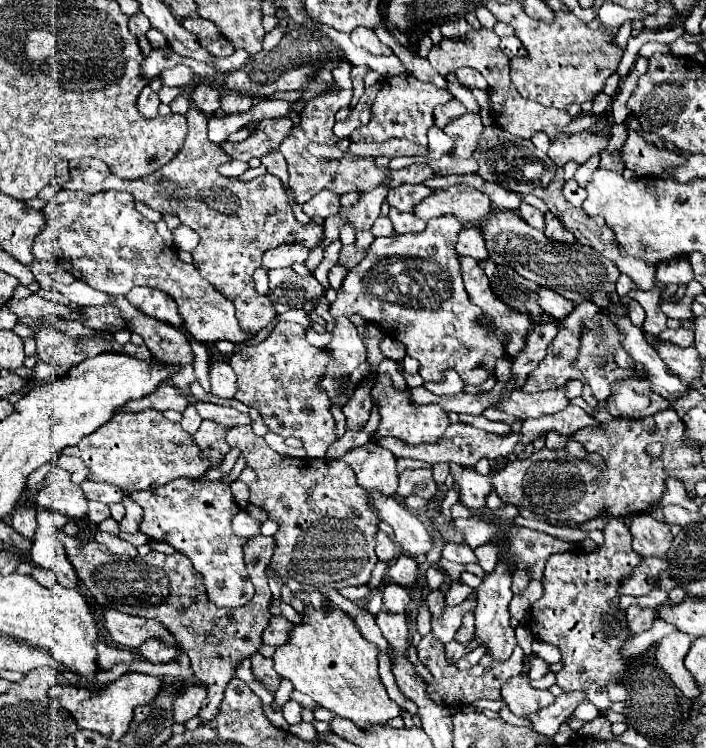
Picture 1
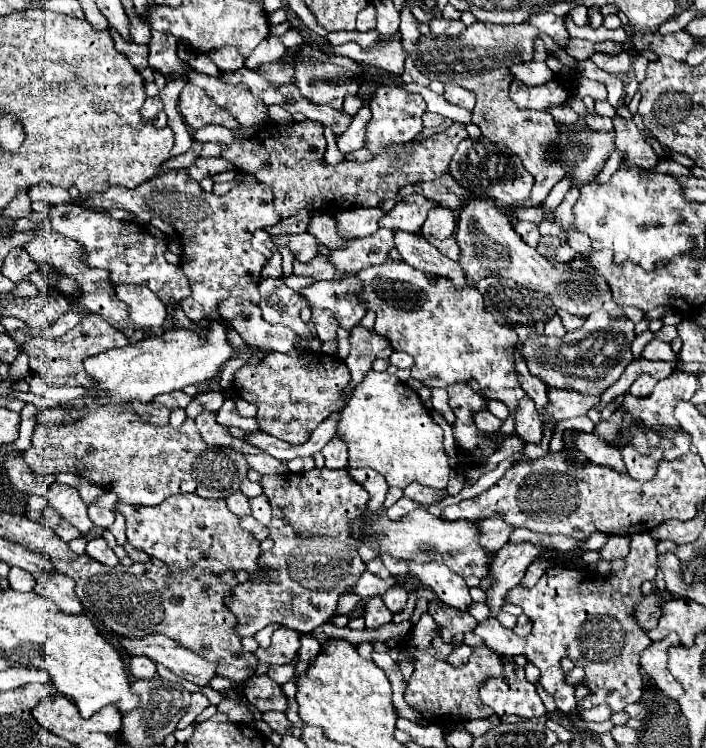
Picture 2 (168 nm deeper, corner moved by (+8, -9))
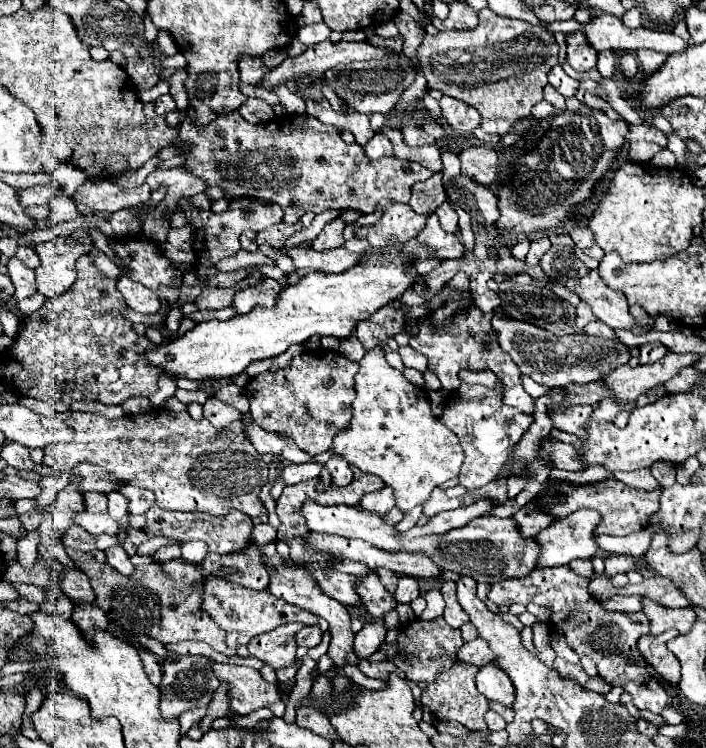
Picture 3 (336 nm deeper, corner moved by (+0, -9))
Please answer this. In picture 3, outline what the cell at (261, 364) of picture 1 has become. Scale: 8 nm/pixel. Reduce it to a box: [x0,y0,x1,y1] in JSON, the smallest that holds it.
[245,349,357,455]

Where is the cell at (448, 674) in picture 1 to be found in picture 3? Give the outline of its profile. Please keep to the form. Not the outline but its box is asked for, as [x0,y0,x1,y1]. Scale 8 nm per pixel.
[421,661,489,731]

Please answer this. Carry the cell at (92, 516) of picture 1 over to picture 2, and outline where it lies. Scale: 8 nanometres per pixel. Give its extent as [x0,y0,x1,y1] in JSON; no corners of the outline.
[89,507,115,529]

